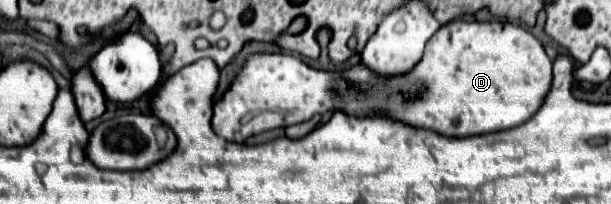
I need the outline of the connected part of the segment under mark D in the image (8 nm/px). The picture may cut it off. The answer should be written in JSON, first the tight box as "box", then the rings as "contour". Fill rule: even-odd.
{"box":[213,20,552,142],"contour":[[[453,20],[447,26],[441,26],[433,38],[427,42],[421,62],[413,72],[379,84],[369,70],[361,64],[347,72],[347,78],[339,72],[321,72],[313,70],[301,60],[283,54],[259,54],[253,56],[237,74],[231,88],[213,108],[213,130],[229,142],[245,142],[249,136],[273,130],[279,126],[291,126],[313,118],[315,114],[325,114],[327,110],[345,110],[349,114],[369,114],[383,110],[393,118],[415,126],[429,128],[447,136],[475,136],[485,132],[499,132],[515,128],[527,122],[537,108],[541,106],[545,94],[552,83],[552,60],[545,54],[541,42],[521,26],[507,22],[461,22]],[[251,114],[249,122],[241,122],[243,116]]]}

